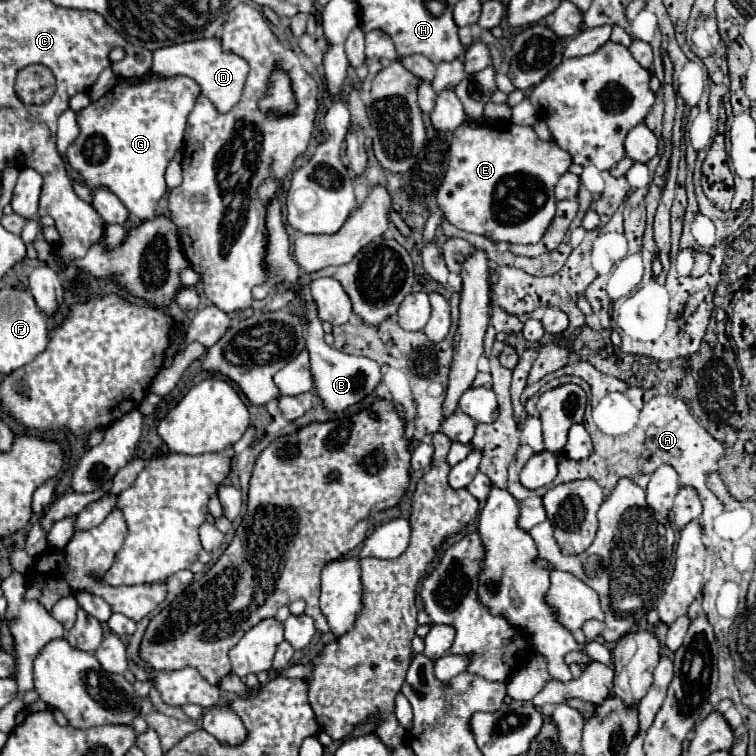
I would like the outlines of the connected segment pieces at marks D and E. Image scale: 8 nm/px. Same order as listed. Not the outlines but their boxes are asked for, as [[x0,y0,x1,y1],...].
[[148,37,248,113],[436,121,572,243]]

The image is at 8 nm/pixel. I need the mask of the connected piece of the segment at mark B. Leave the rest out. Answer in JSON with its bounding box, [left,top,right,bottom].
[306,301,382,413]

